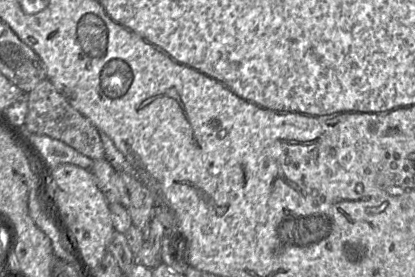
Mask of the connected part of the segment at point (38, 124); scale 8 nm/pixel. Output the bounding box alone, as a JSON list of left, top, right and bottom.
[22,78,105,160]

